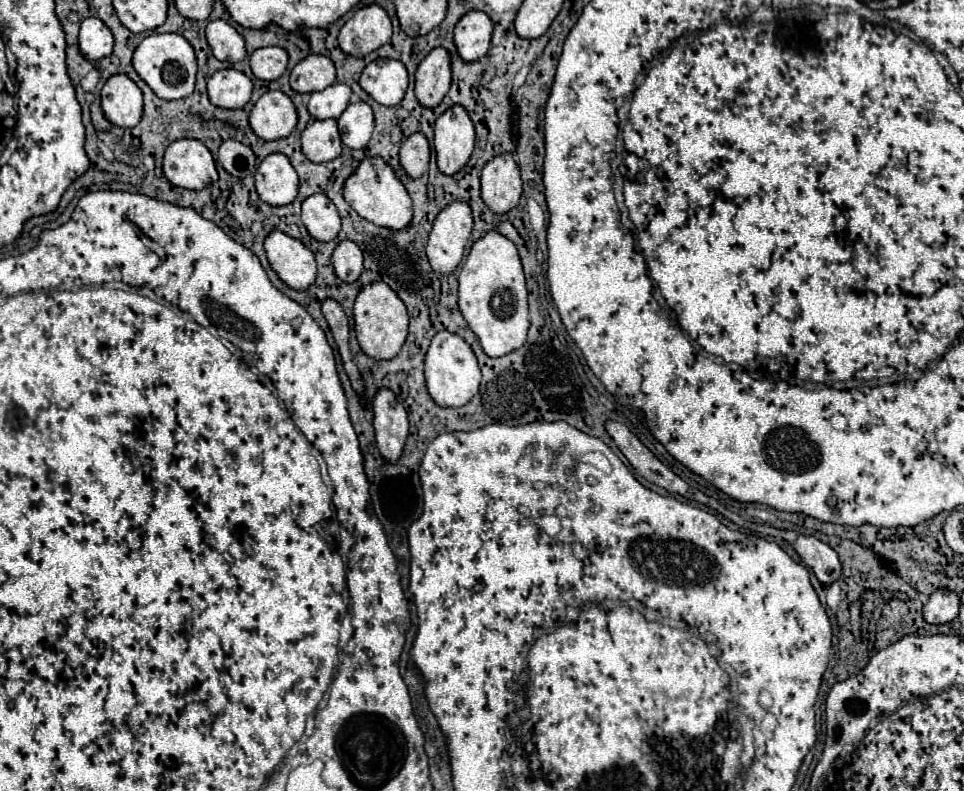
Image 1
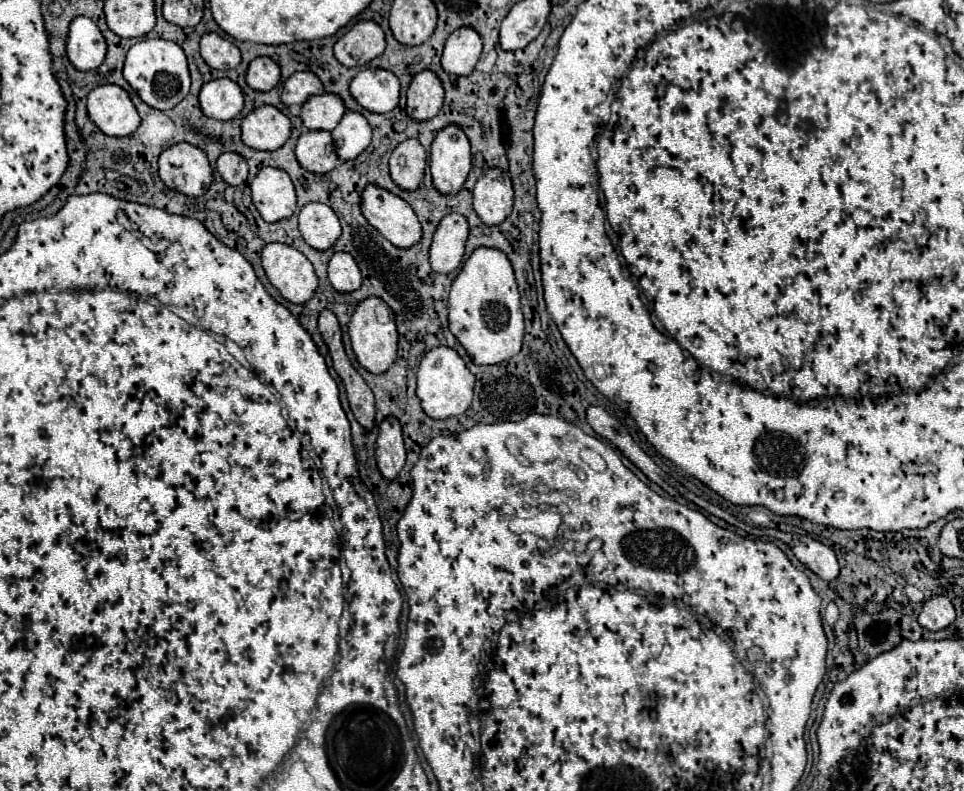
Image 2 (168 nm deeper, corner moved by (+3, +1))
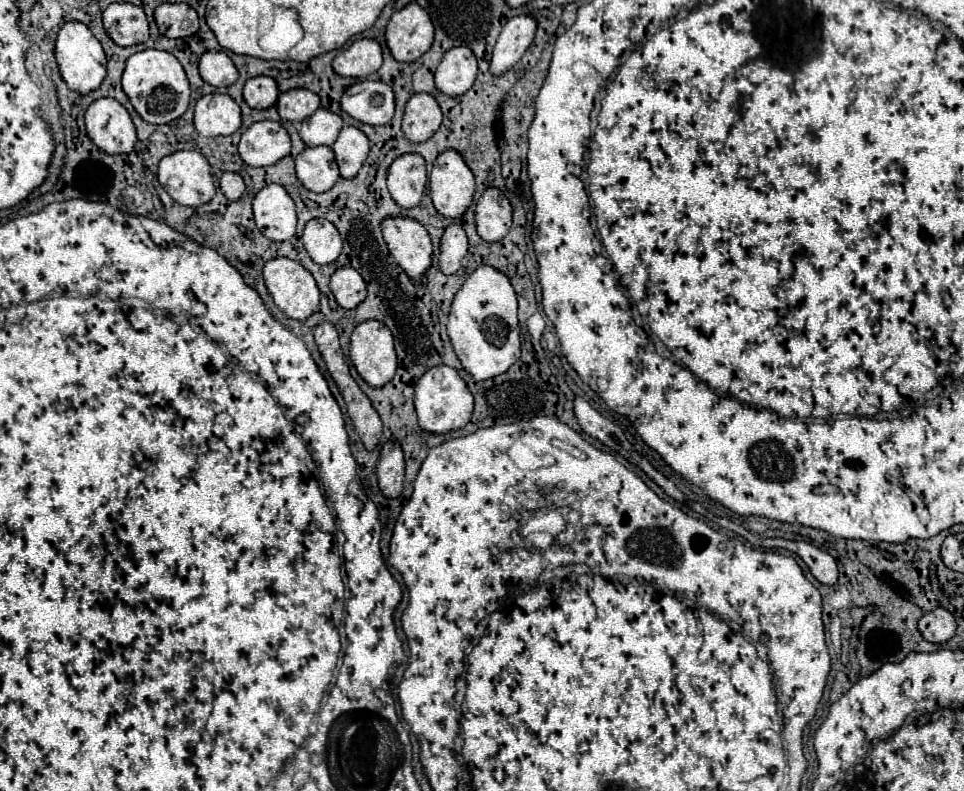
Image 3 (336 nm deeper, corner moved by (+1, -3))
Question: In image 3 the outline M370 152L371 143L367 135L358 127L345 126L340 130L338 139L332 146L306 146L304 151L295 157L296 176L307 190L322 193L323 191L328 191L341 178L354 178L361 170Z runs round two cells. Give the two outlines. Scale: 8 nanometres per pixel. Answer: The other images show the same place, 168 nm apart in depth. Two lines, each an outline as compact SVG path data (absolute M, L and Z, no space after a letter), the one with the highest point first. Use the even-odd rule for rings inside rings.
M343 127L338 139L332 144L341 178L354 178L371 152L371 143L358 127Z
M329 145L306 146L295 159L296 176L309 191L328 191L341 179L334 151Z

